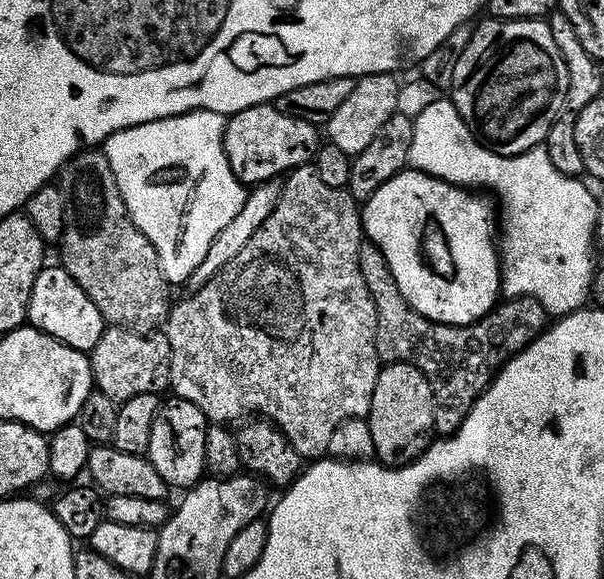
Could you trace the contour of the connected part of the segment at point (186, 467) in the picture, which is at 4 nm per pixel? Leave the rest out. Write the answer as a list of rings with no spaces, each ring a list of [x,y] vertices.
[[[175,398],[174,403],[159,406],[156,421],[152,421],[152,437],[148,440],[146,458],[156,473],[164,477],[167,488],[182,487],[189,489],[206,475],[204,461],[204,441],[208,420],[206,414],[192,401]]]

